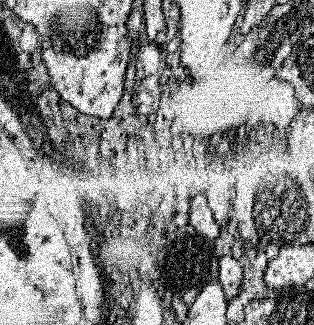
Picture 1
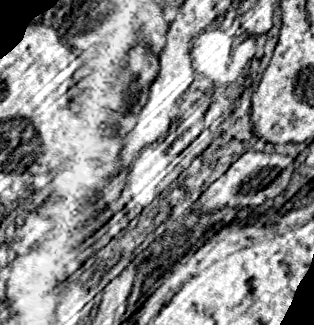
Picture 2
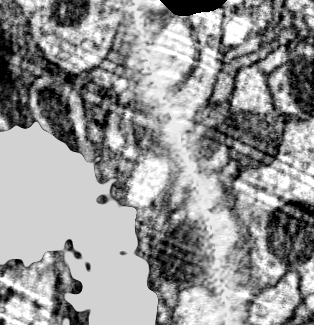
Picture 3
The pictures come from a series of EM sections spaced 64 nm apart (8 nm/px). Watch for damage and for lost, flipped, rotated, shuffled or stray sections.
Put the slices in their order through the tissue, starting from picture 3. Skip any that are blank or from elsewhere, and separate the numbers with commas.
3, 2, 1

